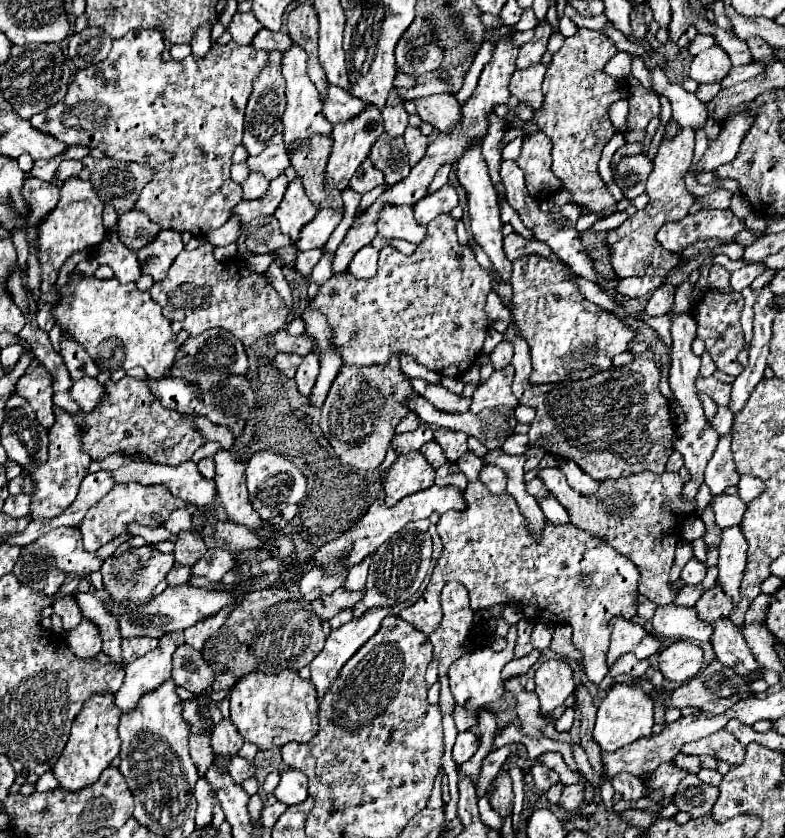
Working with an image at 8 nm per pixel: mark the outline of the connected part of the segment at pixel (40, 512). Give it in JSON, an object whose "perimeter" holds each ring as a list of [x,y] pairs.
{"perimeter":[[[61,408],[55,410],[55,424],[49,428],[49,452],[47,452],[47,462],[37,464],[35,470],[29,474],[35,490],[31,494],[31,506],[29,506],[29,518],[31,520],[45,520],[59,516],[63,510],[67,510],[73,500],[77,498],[79,484],[83,482],[87,470],[89,470],[91,458],[87,452],[79,448],[79,432],[77,426],[73,424],[69,412],[61,412]]]}

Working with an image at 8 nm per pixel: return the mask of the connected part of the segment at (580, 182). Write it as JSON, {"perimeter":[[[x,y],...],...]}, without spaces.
{"perimeter":[[[579,28],[575,36],[565,38],[565,44],[547,66],[543,82],[543,106],[533,114],[533,124],[553,142],[553,174],[557,174],[565,188],[571,190],[573,202],[587,204],[591,212],[601,212],[603,216],[613,214],[617,204],[597,172],[601,150],[613,136],[607,110],[611,102],[629,96],[625,80],[603,74],[603,66],[615,56],[615,52],[617,48],[613,42],[595,30]]]}

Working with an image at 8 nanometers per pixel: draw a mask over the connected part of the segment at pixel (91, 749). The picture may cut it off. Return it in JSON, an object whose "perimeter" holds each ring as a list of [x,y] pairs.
{"perimeter":[[[95,694],[77,714],[69,742],[61,754],[61,760],[53,766],[53,774],[59,782],[59,788],[65,788],[69,792],[79,792],[81,788],[87,788],[93,784],[101,772],[111,764],[111,760],[119,754],[121,740],[117,736],[119,726],[119,708],[113,704],[113,694]]]}

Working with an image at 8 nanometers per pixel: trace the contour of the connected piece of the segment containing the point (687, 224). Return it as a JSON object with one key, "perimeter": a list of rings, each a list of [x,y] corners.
{"perimeter":[[[729,208],[699,210],[697,214],[687,214],[679,222],[667,222],[657,232],[657,240],[663,248],[681,254],[697,240],[719,240],[723,244],[731,244],[743,228],[745,222],[739,220]]]}

